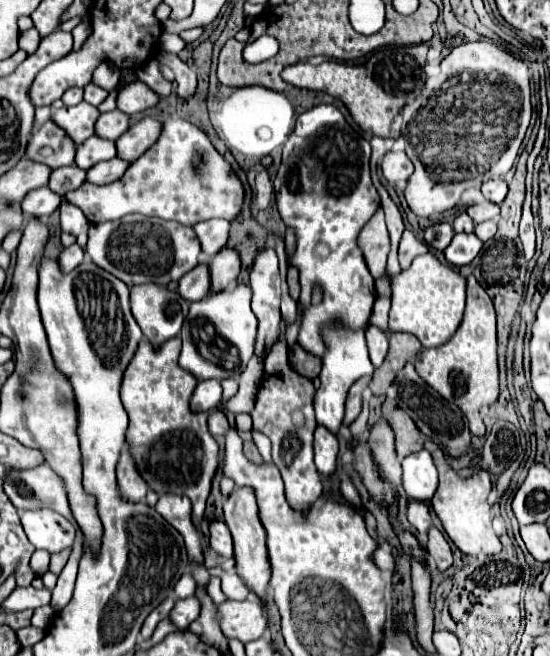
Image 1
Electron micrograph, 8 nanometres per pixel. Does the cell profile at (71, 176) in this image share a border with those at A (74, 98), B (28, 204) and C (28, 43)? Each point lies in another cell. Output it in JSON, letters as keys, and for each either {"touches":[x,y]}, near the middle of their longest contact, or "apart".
{"A":"apart","B":{"touches":[54,192]},"C":"apart"}

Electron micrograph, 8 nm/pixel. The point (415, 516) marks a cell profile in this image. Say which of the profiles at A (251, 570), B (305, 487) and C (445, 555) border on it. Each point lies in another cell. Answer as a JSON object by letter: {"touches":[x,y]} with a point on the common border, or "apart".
{"A":"apart","B":"apart","C":{"touches":[427,531]}}

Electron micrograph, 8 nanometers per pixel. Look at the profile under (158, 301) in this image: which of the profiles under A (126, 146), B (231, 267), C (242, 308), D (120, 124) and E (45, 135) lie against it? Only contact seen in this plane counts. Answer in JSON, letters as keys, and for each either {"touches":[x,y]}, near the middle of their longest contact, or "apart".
{"A":"apart","B":"apart","C":{"touches":[184,320]},"D":"apart","E":"apart"}

